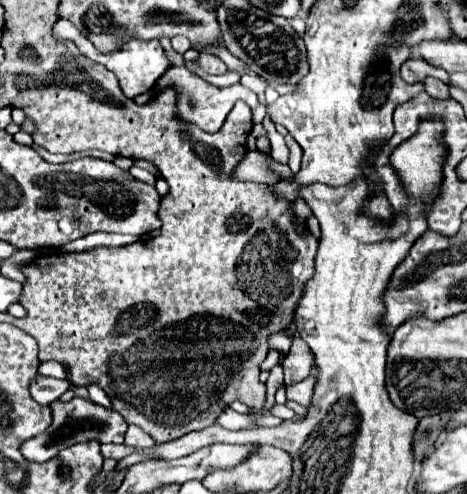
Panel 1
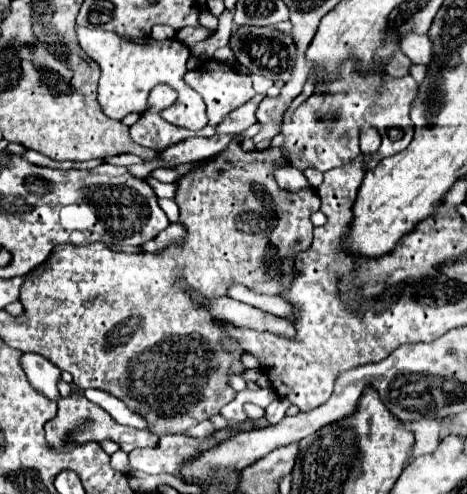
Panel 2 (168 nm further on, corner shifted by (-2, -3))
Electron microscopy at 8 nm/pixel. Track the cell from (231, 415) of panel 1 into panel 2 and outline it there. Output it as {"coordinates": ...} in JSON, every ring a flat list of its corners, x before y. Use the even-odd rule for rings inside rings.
{"coordinates":[[204,420,204,422,200,422,200,424,196,424,196,426,192,426,192,430,188,430,188,436,198,436,198,438,206,438,210,432,214,430,214,426,212,426,212,422,210,420]]}

